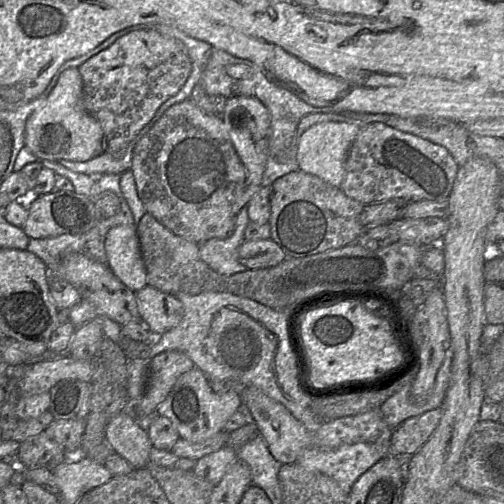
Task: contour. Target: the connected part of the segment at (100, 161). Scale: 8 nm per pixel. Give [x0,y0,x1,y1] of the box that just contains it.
[53,106,169,175]

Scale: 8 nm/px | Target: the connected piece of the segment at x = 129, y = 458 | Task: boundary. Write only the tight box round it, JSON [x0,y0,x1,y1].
[105,411,152,470]

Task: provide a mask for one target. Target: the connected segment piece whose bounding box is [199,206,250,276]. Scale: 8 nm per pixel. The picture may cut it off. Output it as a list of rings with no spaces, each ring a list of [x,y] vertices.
[[[244,206],[229,237],[212,238],[199,244],[200,258],[221,275],[231,276],[248,270],[238,261],[237,250],[245,240],[244,231],[249,222],[247,206]]]

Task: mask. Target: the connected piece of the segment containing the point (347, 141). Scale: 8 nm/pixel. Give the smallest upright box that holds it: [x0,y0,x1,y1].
[297,121,361,188]

